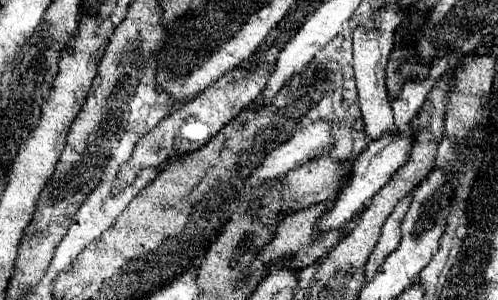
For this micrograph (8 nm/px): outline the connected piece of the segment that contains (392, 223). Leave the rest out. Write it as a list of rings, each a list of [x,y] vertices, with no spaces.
[[[410,196],[402,198],[402,200],[396,204],[394,212],[388,216],[386,224],[382,226],[382,234],[380,234],[380,238],[378,238],[378,244],[374,246],[374,250],[372,250],[372,254],[368,256],[368,262],[366,262],[366,270],[364,270],[366,282],[376,274],[376,270],[378,270],[378,266],[384,262],[384,258],[386,258],[392,250],[398,248],[398,244],[400,244],[400,222],[402,222],[402,218],[404,218],[408,206],[410,206],[410,200],[412,200]]]

